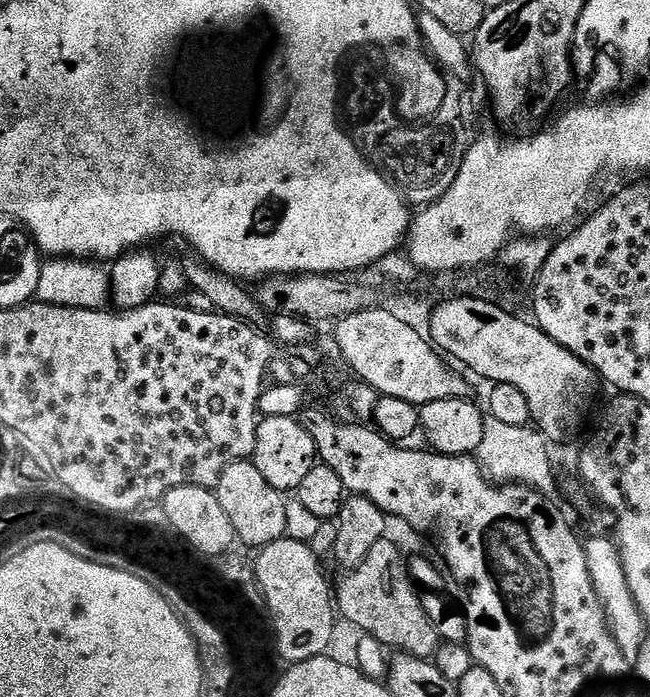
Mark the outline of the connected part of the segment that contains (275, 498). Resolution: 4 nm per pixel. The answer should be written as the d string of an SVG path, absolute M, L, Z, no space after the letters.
M251 459L239 460L226 470L222 470L222 478L218 478L215 489L222 511L230 518L230 526L234 526L237 541L248 548L259 550L270 546L270 542L278 542L286 537L285 493L279 492L266 478L262 478L258 466Z

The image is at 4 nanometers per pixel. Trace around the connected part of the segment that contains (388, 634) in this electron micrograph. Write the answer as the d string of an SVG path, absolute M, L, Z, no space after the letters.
M386 540L374 542L364 561L351 569L340 585L335 585L334 604L339 615L343 619L345 616L357 628L357 633L372 636L385 649L416 656L419 660L432 660L442 641L434 622L430 622L426 614L421 593L404 559L405 553L394 543Z

